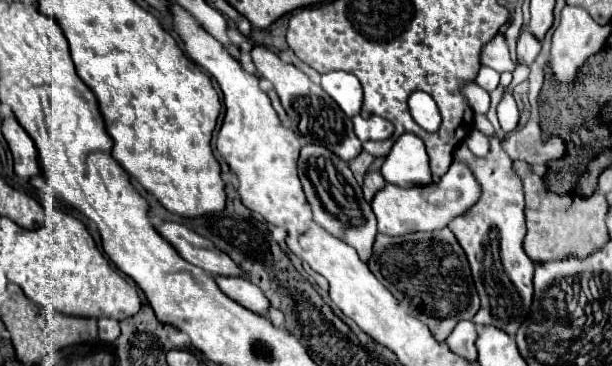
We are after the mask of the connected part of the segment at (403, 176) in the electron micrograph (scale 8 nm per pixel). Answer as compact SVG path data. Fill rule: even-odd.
M404 133L400 139L396 139L382 165L382 175L388 183L398 187L432 183L428 155L422 139L412 133Z

